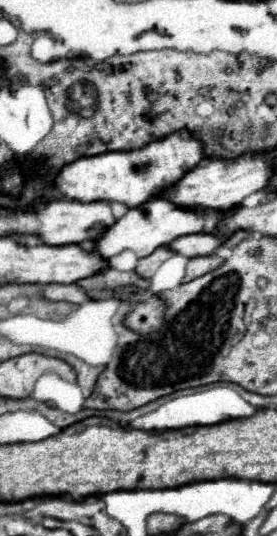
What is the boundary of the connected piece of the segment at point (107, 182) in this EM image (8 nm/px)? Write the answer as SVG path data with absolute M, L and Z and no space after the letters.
M179 129L163 139L151 141L141 149L81 157L61 169L61 173L57 175L57 189L65 197L77 201L119 201L127 207L137 207L161 195L167 187L175 185L189 169L197 167L203 161L203 153L203 141L195 135L189 135L187 129Z

